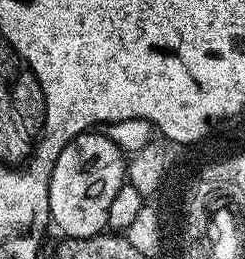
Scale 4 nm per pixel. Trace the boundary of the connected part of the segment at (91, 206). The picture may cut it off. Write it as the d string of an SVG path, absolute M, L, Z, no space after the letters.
M103 132L78 134L61 152L61 156L57 156L57 164L53 168L49 188L51 222L59 225L64 230L62 233L68 238L88 238L104 233L109 204L113 204L113 196L125 184L125 157L123 158L118 144L113 139L99 133Z

